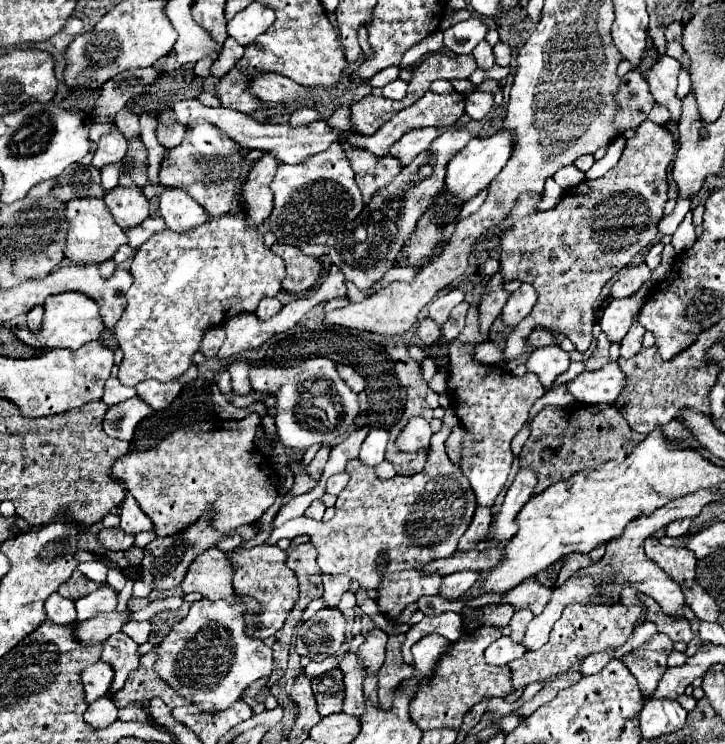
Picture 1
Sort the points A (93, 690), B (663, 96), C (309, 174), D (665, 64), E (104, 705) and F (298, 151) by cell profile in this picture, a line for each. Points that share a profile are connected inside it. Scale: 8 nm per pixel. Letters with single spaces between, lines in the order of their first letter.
A
B D
C
E
F

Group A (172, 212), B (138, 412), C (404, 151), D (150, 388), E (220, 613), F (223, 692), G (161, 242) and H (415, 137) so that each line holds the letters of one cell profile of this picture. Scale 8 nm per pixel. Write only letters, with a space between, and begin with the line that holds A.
A
B
C H
D
E F
G

